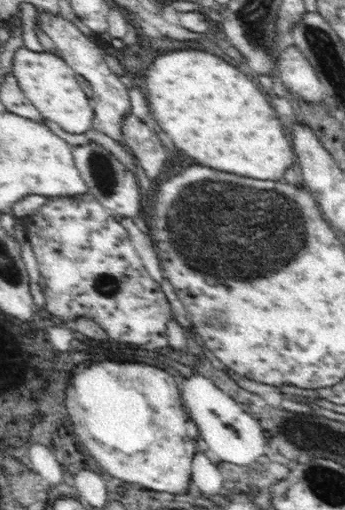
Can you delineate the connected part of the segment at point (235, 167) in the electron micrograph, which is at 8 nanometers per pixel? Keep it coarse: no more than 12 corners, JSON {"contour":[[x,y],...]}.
{"contour":[[154,59],[148,107],[198,163],[282,179],[292,142],[250,77]]}

